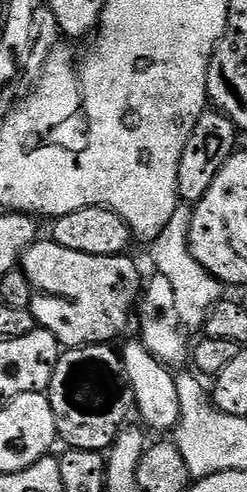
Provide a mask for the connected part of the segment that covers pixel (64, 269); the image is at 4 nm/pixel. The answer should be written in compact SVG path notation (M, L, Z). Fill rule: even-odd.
M48 237L31 243L24 251L22 270L35 292L30 310L37 324L43 330L54 333L64 349L116 341L112 339L118 338L127 329L128 318L133 318L134 308L142 294L140 271L135 261L128 258L127 254L94 257L90 253L74 253L74 249L66 249Z

